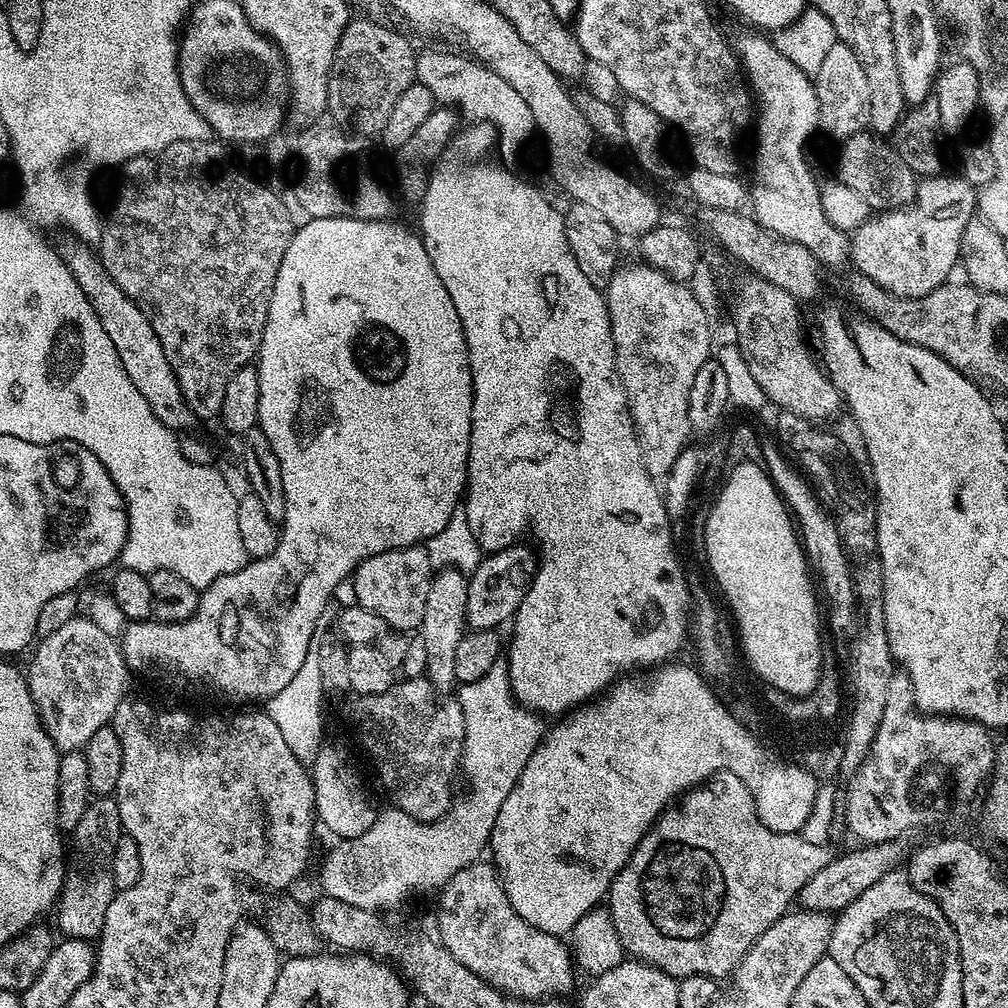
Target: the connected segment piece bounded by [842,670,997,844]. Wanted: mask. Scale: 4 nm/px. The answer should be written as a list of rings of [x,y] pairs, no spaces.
[[[903,670],[897,671],[890,678],[890,690],[886,697],[886,710],[882,710],[882,722],[878,725],[878,734],[874,734],[874,742],[870,746],[870,754],[864,759],[864,765],[856,771],[856,775],[851,777],[848,788],[848,801],[843,801],[842,816],[848,823],[848,828],[857,836],[857,841],[864,844],[877,844],[886,840],[899,840],[902,834],[908,832],[911,828],[932,828],[935,824],[952,824],[955,820],[960,820],[972,808],[972,803],[981,799],[986,785],[992,774],[992,766],[996,762],[997,745],[992,744],[993,733],[977,720],[962,720],[959,716],[945,716],[943,714],[925,714],[916,707],[914,690],[910,678]]]

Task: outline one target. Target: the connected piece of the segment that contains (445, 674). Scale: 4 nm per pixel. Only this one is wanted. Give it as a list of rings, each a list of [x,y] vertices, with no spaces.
[[[442,568],[433,575],[430,594],[426,597],[426,614],[418,633],[425,639],[427,655],[426,679],[431,682],[437,693],[448,694],[457,687],[456,669],[460,660],[460,643],[466,631],[466,598],[468,597],[468,576],[455,568]]]

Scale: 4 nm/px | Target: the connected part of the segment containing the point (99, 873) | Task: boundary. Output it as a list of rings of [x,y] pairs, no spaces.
[[[112,796],[89,799],[78,826],[70,833],[70,851],[66,856],[64,885],[60,899],[54,905],[55,927],[59,935],[67,939],[93,941],[99,937],[102,922],[106,922],[106,910],[118,889],[112,877],[114,846],[122,834],[118,806]]]

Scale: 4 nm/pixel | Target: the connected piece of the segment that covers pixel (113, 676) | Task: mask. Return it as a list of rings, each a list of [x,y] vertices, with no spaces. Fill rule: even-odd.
[[[78,614],[66,622],[66,626],[54,630],[54,634],[43,637],[39,643],[35,645],[36,653],[26,667],[26,679],[42,726],[61,753],[83,750],[86,742],[90,742],[94,730],[105,727],[111,721],[114,710],[126,696],[124,687],[128,684],[130,670],[124,665],[117,637],[106,634],[94,622]]]

